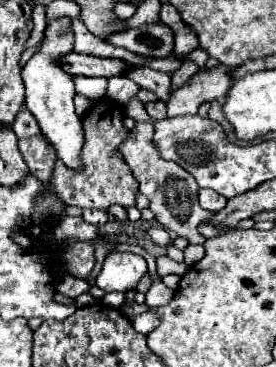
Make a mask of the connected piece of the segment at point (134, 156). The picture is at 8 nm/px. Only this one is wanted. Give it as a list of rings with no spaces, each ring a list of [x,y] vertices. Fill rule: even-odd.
[[[137,122],[135,128],[129,130],[127,138],[119,146],[119,152],[123,154],[123,160],[129,164],[133,176],[137,178],[141,194],[147,196],[149,208],[153,210],[155,220],[169,232],[175,232],[187,238],[189,244],[203,244],[205,238],[197,232],[197,227],[199,222],[211,218],[215,212],[209,212],[199,206],[195,178],[191,178],[177,164],[163,162],[159,158],[159,152],[153,148],[151,134],[153,134],[153,122]]]

